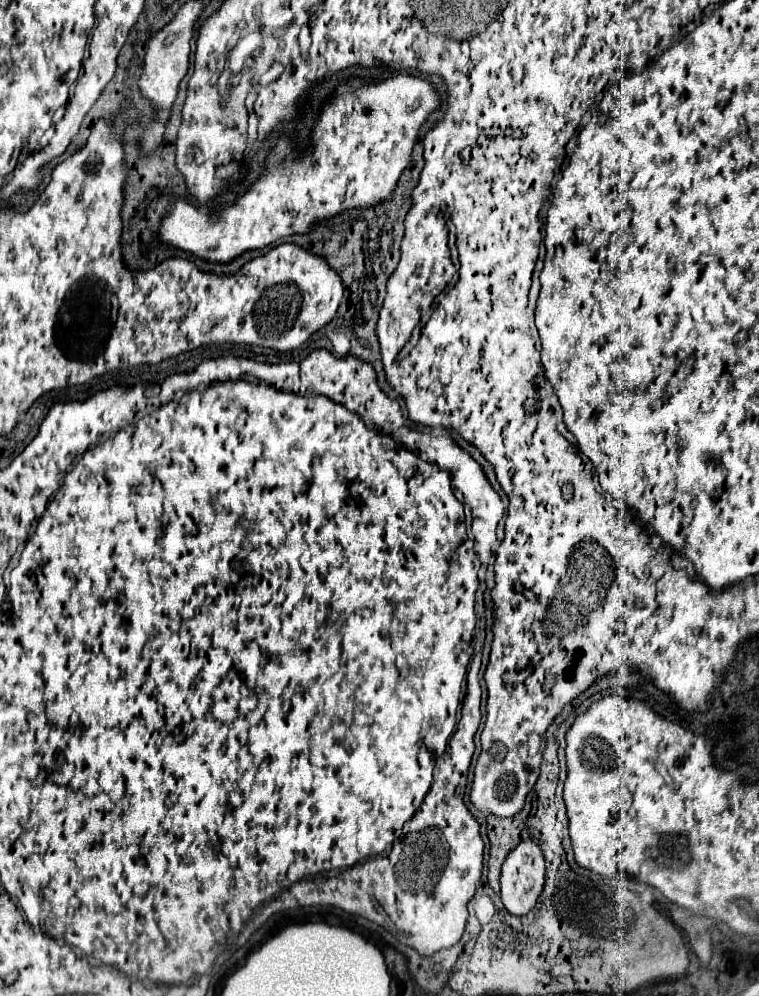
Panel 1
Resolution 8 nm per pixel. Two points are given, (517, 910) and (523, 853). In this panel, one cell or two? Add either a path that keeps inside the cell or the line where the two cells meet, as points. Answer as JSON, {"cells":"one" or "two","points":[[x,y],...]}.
{"cells":"one","points":[[507,877]]}

